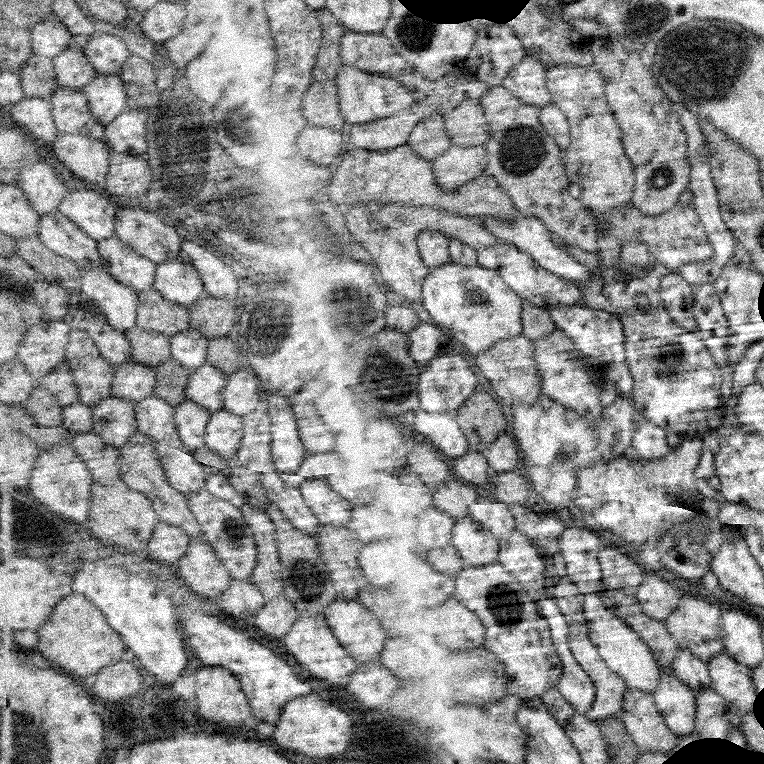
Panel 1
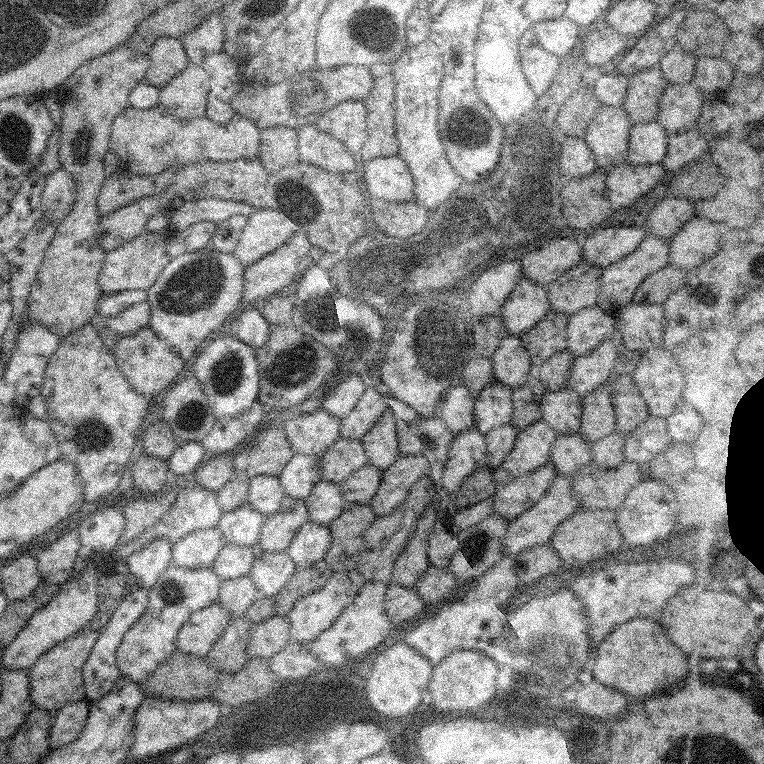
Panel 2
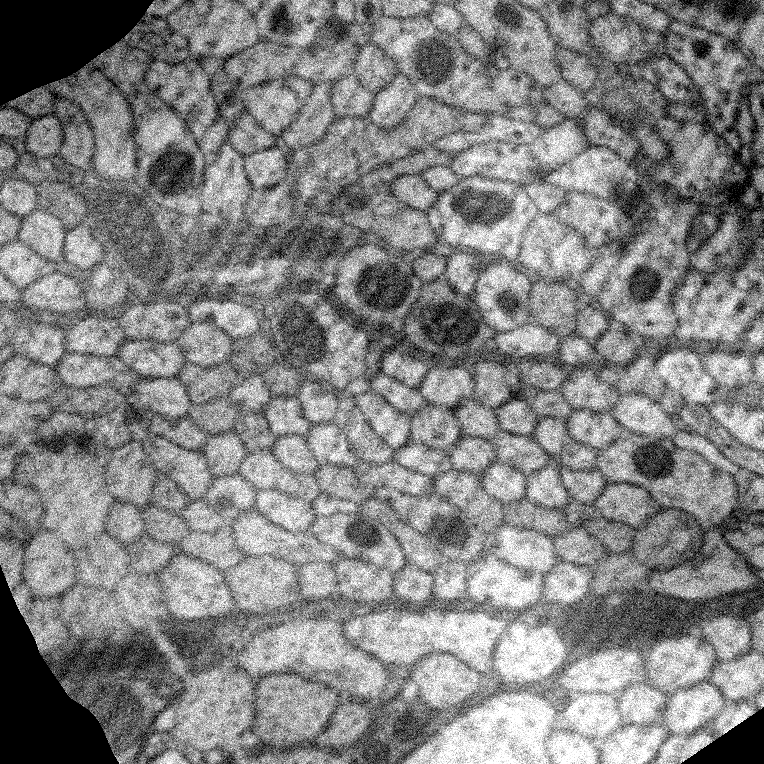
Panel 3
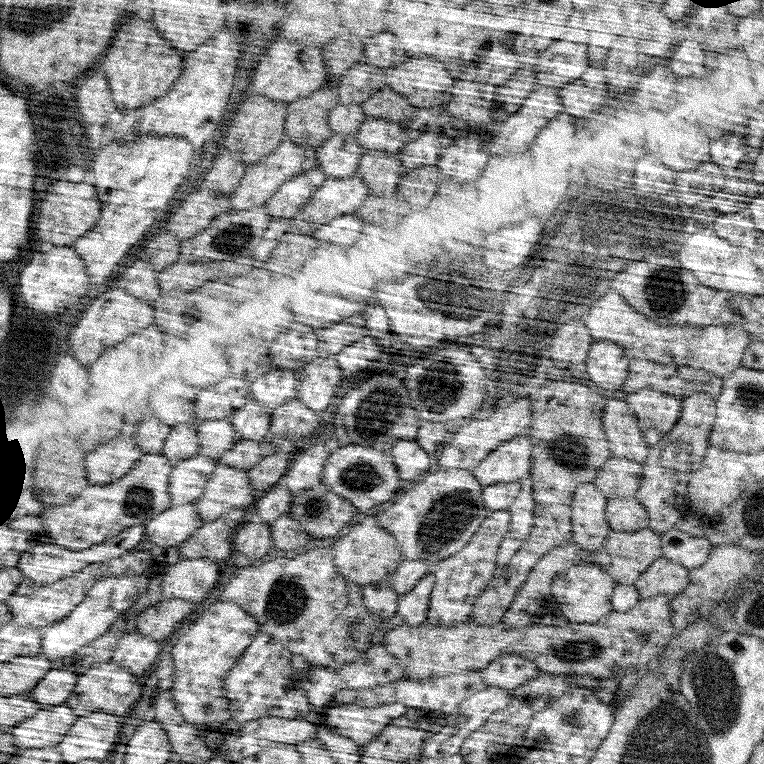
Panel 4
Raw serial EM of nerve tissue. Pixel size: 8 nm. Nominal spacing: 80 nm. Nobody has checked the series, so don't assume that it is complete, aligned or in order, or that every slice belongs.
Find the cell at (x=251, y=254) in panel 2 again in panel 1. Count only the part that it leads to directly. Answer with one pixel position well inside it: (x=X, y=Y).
(x=435, y=247)

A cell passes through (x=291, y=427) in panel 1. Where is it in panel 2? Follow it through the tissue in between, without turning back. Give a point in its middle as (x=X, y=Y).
(x=380, y=448)

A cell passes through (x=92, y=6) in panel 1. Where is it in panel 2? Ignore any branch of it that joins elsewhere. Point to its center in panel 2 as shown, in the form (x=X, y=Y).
(x=601, y=44)

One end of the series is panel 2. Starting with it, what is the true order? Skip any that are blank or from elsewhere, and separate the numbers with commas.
2, 4, 3, 1

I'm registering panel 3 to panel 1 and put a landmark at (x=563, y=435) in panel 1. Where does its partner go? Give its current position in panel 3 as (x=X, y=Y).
(x=631, y=271)

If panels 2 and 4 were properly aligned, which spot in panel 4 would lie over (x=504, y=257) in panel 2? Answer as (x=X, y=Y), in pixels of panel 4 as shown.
(x=543, y=237)

